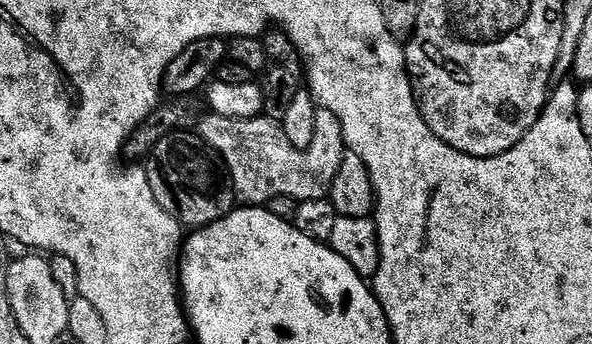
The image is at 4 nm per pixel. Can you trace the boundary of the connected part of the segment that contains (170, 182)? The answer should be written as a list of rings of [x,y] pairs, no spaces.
[[[178,129],[157,140],[152,154],[145,160],[146,176],[152,185],[152,193],[156,193],[156,201],[183,228],[197,229],[207,227],[224,216],[230,214],[236,207],[234,182],[226,171],[226,162],[212,150],[202,136],[190,129]]]

